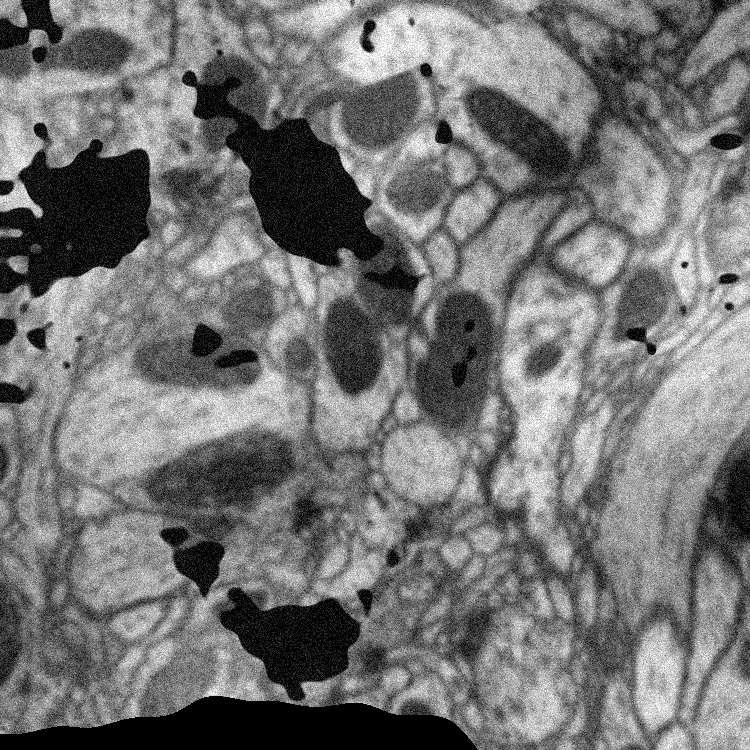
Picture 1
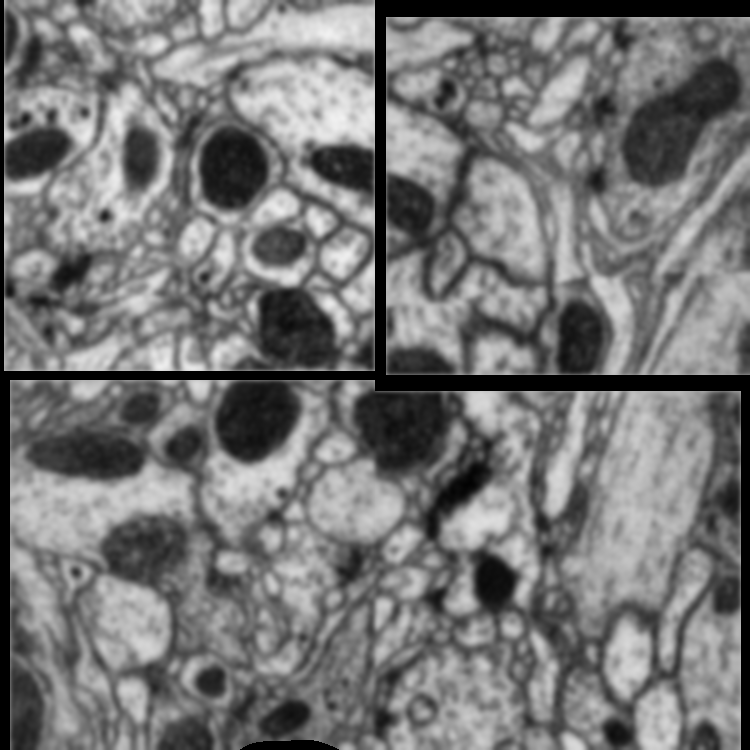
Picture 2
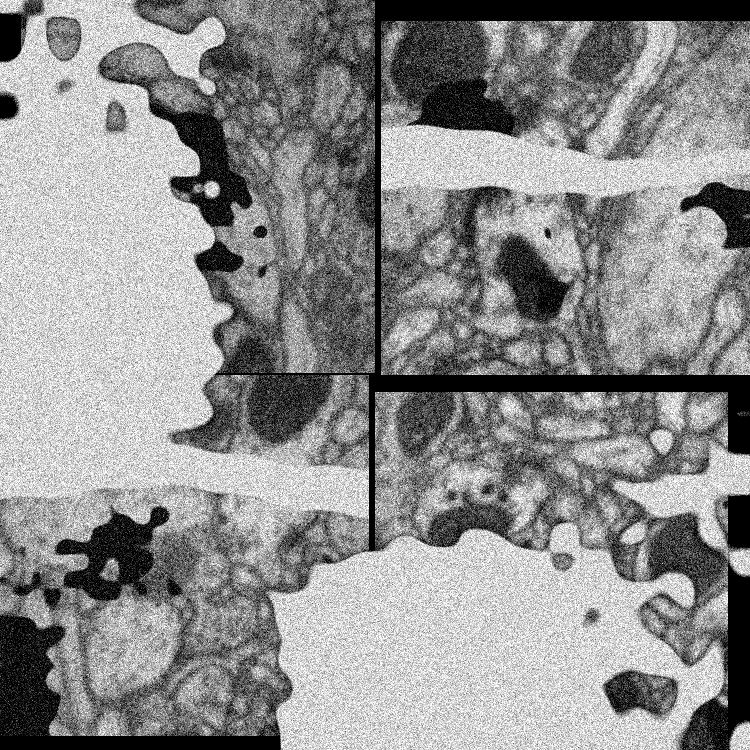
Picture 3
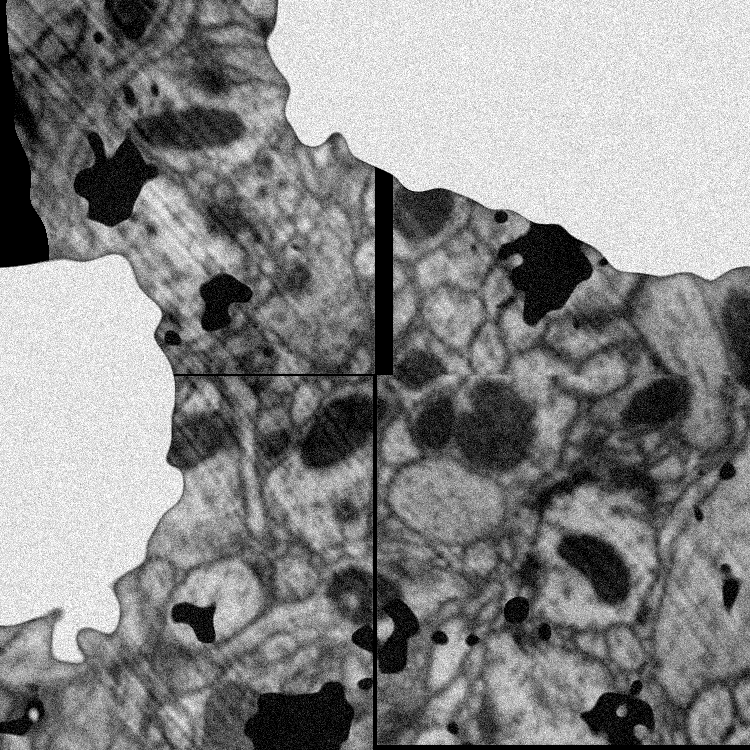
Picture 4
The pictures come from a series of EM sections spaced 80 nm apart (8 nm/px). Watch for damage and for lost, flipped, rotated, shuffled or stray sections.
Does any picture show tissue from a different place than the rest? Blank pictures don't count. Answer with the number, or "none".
none

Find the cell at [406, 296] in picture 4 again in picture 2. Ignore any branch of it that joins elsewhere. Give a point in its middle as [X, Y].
[215, 270]

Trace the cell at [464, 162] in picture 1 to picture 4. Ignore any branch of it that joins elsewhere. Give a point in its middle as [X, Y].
[499, 289]

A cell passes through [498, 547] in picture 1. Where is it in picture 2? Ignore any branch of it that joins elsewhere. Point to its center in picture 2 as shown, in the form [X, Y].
[413, 584]

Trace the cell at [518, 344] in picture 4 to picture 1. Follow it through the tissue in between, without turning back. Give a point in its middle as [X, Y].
[471, 210]

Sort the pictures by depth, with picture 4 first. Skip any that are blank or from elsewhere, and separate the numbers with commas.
4, 3, 2, 1

